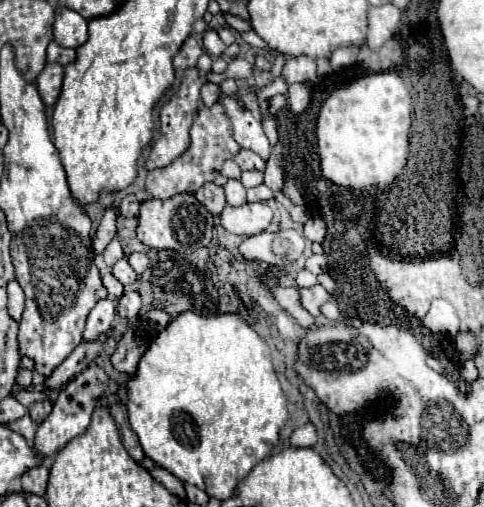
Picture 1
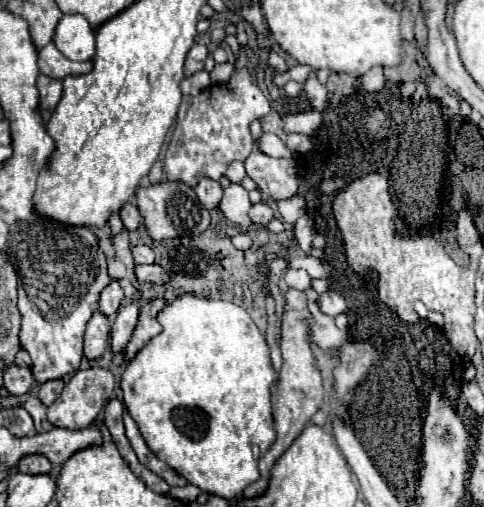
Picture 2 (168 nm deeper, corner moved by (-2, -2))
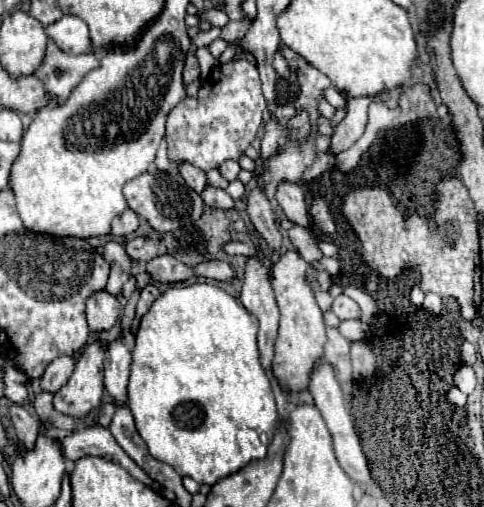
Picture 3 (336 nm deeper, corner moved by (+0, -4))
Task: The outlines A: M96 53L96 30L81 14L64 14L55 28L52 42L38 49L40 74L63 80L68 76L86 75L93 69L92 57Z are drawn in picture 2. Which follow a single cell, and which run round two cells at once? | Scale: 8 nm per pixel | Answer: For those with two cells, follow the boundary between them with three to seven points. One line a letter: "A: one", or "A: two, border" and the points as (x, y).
A: two, border (51, 42), (73, 60), (91, 60)

